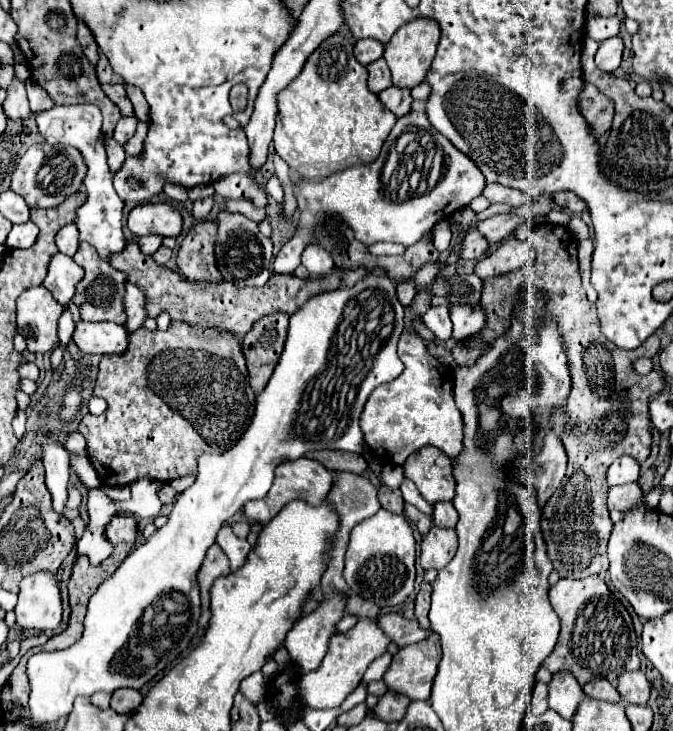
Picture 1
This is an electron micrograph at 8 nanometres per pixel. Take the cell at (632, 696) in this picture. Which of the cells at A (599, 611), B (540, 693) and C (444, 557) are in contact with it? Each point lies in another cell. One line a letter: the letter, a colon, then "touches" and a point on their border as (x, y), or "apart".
A: touches (623, 672)
B: apart
C: apart

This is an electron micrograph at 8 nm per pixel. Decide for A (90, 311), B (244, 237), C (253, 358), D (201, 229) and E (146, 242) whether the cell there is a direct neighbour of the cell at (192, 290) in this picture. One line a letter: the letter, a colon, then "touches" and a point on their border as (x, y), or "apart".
A: touches (118, 270)
B: touches (248, 286)
C: touches (262, 317)
D: touches (198, 282)
E: touches (141, 250)

